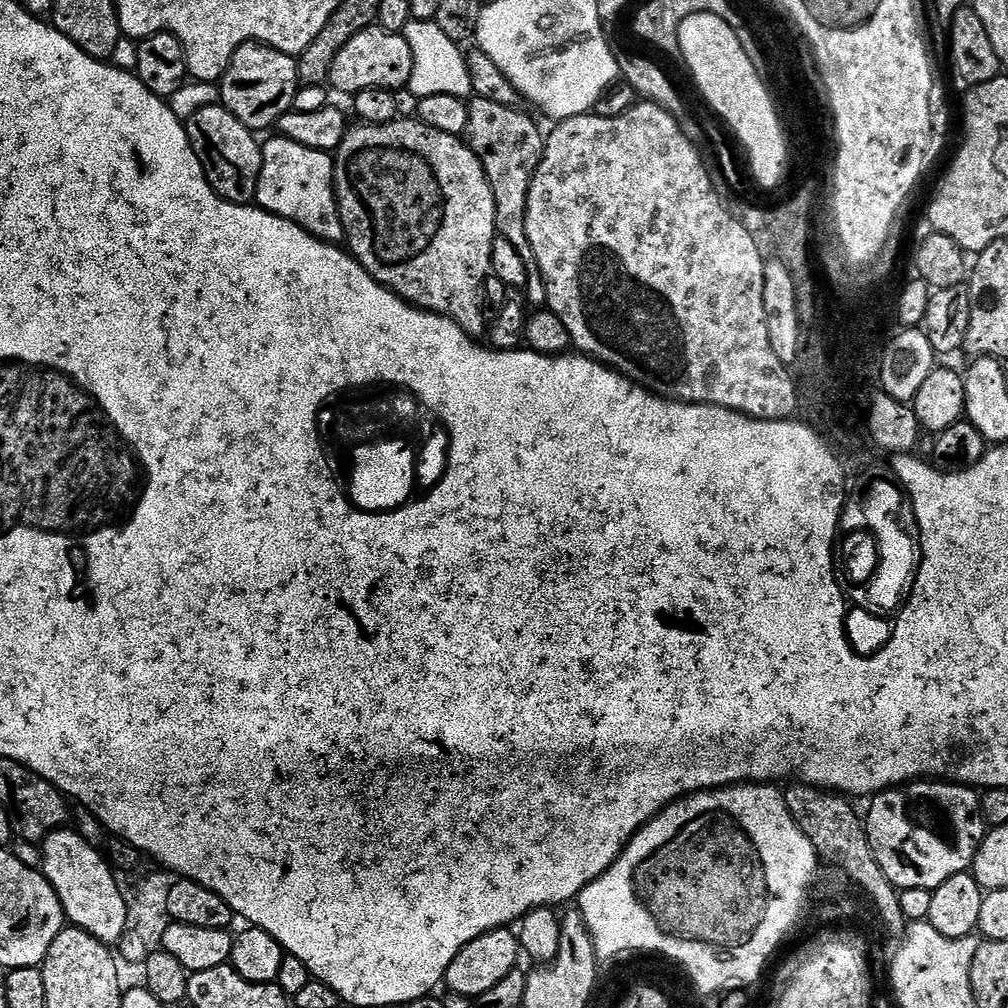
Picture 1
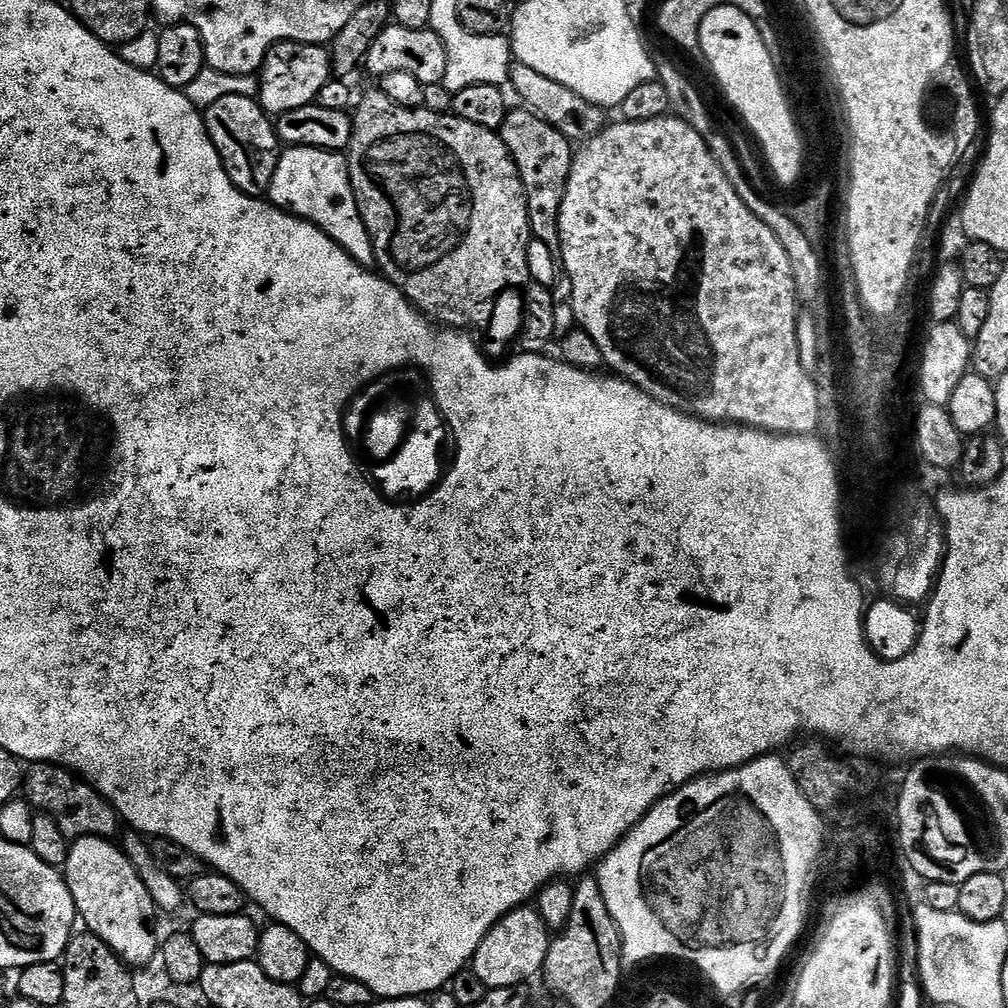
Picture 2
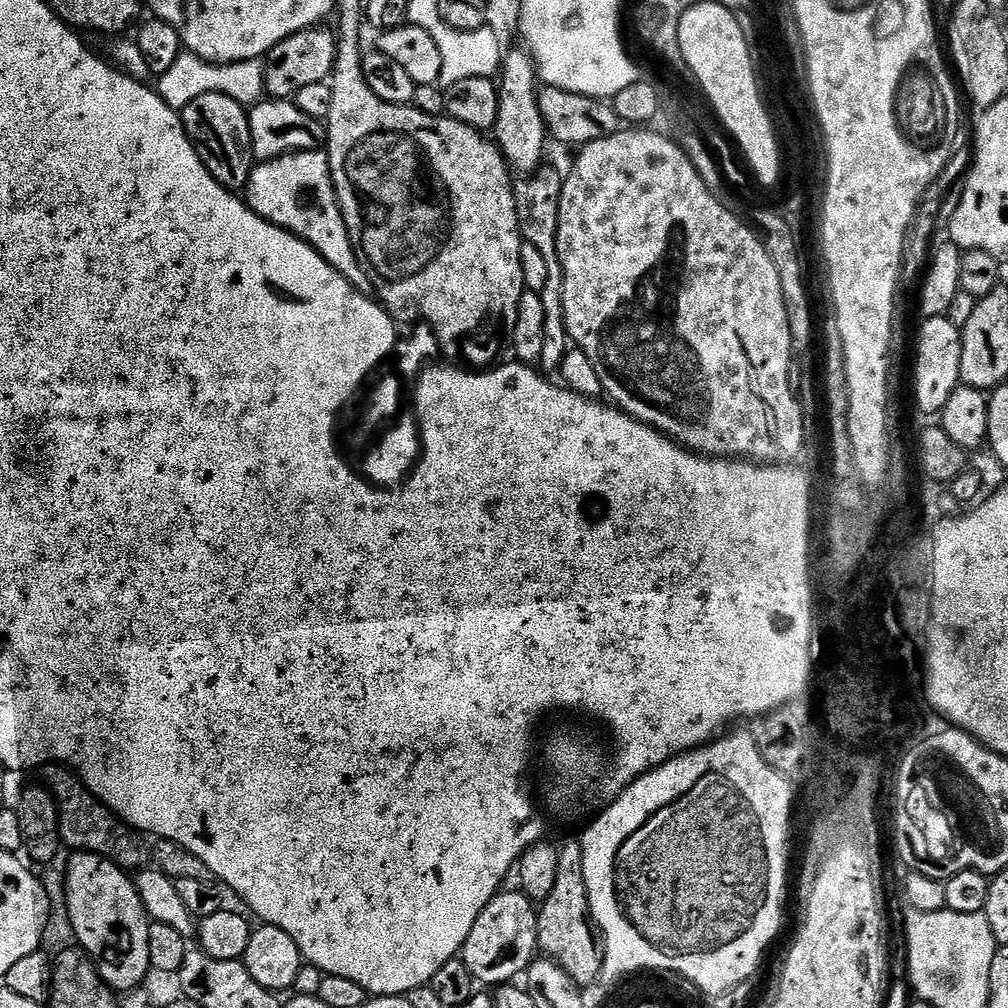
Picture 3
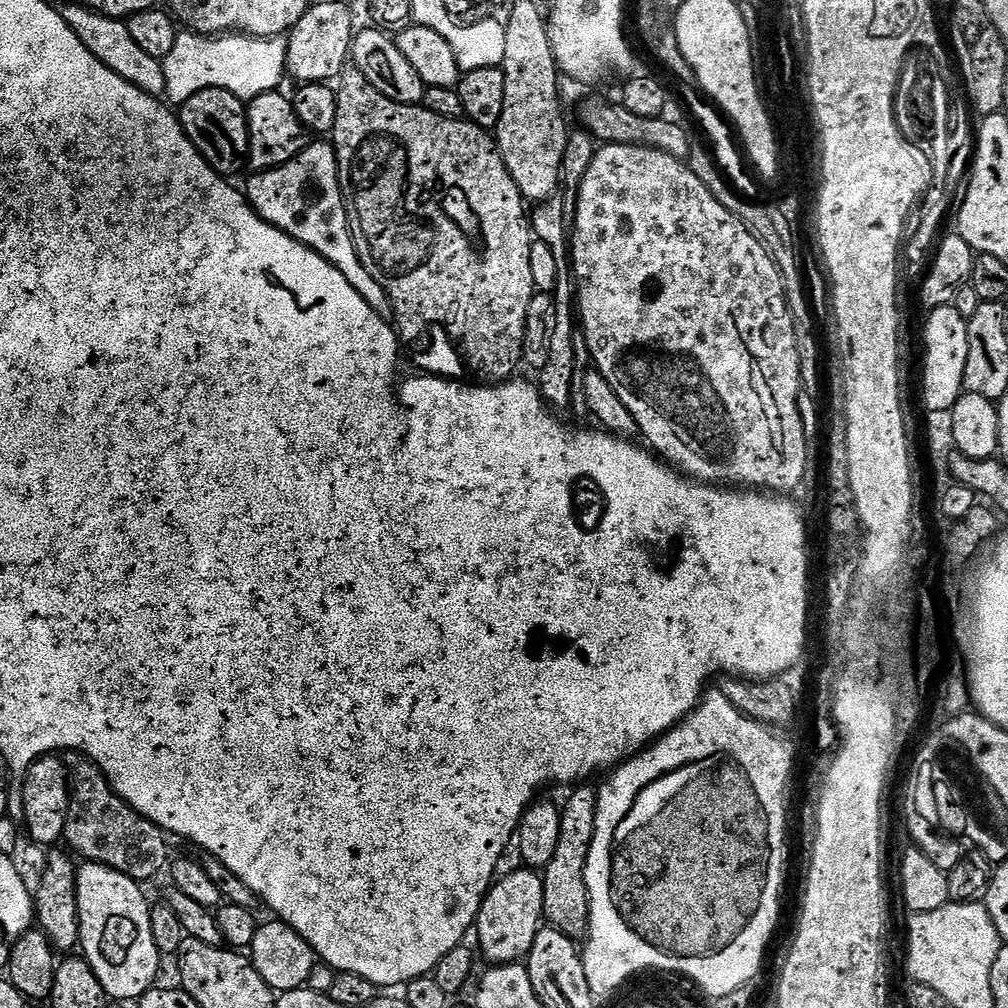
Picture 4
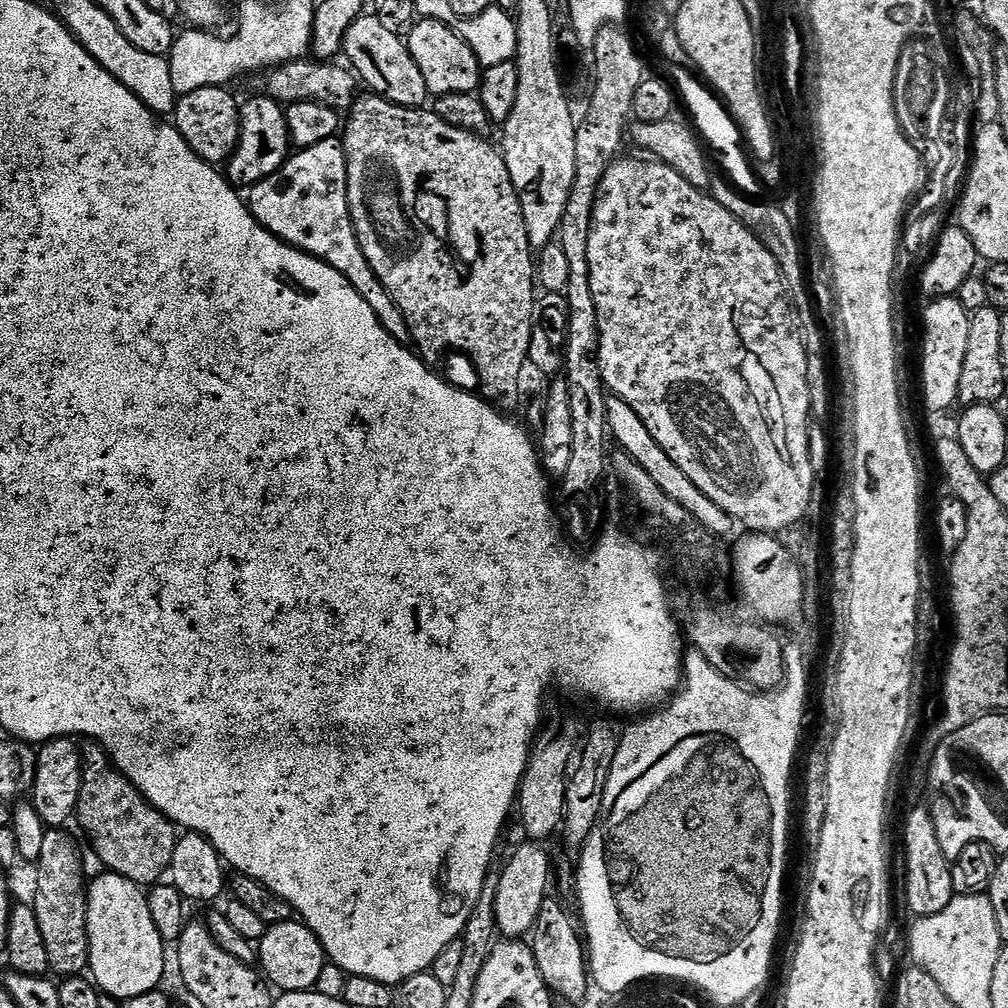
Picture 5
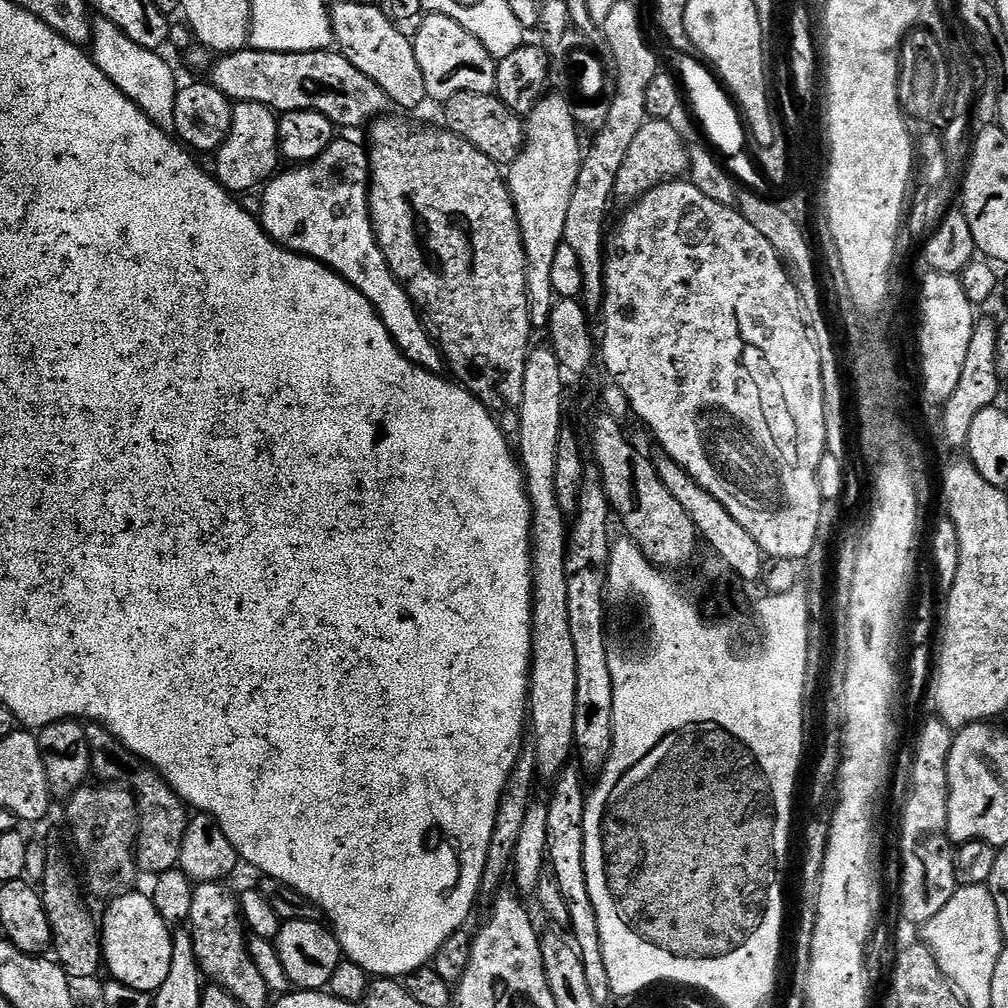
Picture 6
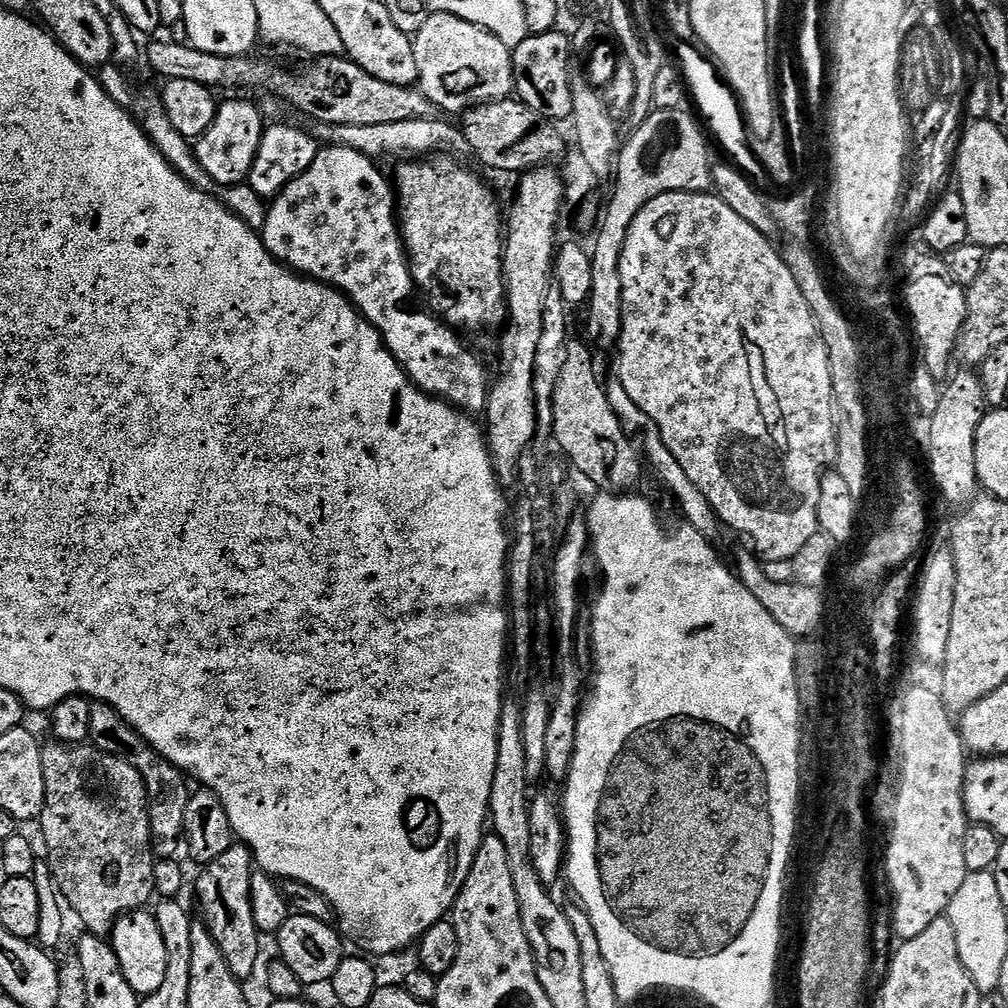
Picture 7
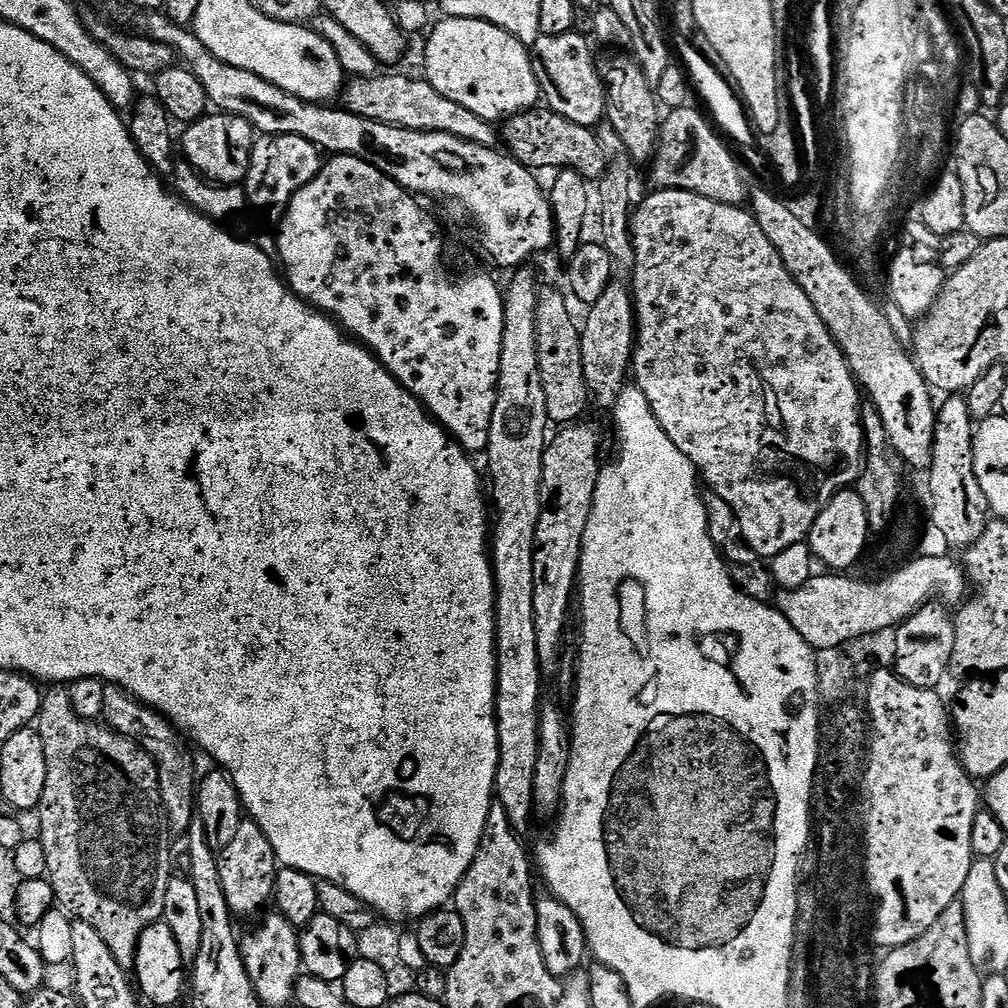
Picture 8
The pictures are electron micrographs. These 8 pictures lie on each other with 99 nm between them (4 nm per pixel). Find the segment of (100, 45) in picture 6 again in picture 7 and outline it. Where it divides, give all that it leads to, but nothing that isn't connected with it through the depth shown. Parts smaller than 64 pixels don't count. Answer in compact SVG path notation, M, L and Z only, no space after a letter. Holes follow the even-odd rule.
M105 66L99 69L98 79L100 85L104 87L110 99L115 100L117 104L121 104L123 108L127 108L132 113L133 120L148 135L148 139L160 151L162 158L166 158L166 162L170 162L170 166L174 170L178 170L178 174L182 174L182 178L186 178L186 182L196 185L204 192L209 192L211 196L221 200L232 213L241 216L251 228L263 229L268 217L265 197L259 196L247 182L242 184L219 184L214 182L214 178L210 178L210 174L202 168L202 163L196 157L193 141L187 140L182 134L178 134L178 130L172 128L170 114L166 114L163 99L157 93L155 96L152 92L139 92L136 89L135 82L122 69L116 67Z

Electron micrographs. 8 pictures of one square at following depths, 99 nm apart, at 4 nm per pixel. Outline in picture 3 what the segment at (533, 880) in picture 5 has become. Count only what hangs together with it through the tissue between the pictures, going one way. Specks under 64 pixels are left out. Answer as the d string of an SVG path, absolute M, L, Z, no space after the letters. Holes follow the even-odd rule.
M523 891L496 893L478 914L478 922L474 922L474 930L470 930L470 938L466 938L462 949L462 959L470 974L481 984L508 986L515 976L523 977L538 952L536 942L537 905Z

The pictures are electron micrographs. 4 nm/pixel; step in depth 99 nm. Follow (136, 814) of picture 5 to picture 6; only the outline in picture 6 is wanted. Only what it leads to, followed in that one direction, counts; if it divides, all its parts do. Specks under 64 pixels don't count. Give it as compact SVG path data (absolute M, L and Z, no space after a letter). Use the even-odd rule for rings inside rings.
M95 722L85 727L88 739L91 771L100 775L104 782L120 782L123 776L132 776L131 791L136 798L138 831L136 833L136 866L141 873L149 872L152 878L175 869L180 863L182 838L190 819L189 809L176 791L162 778L156 769L138 759L129 759L130 753L123 748L102 725Z

